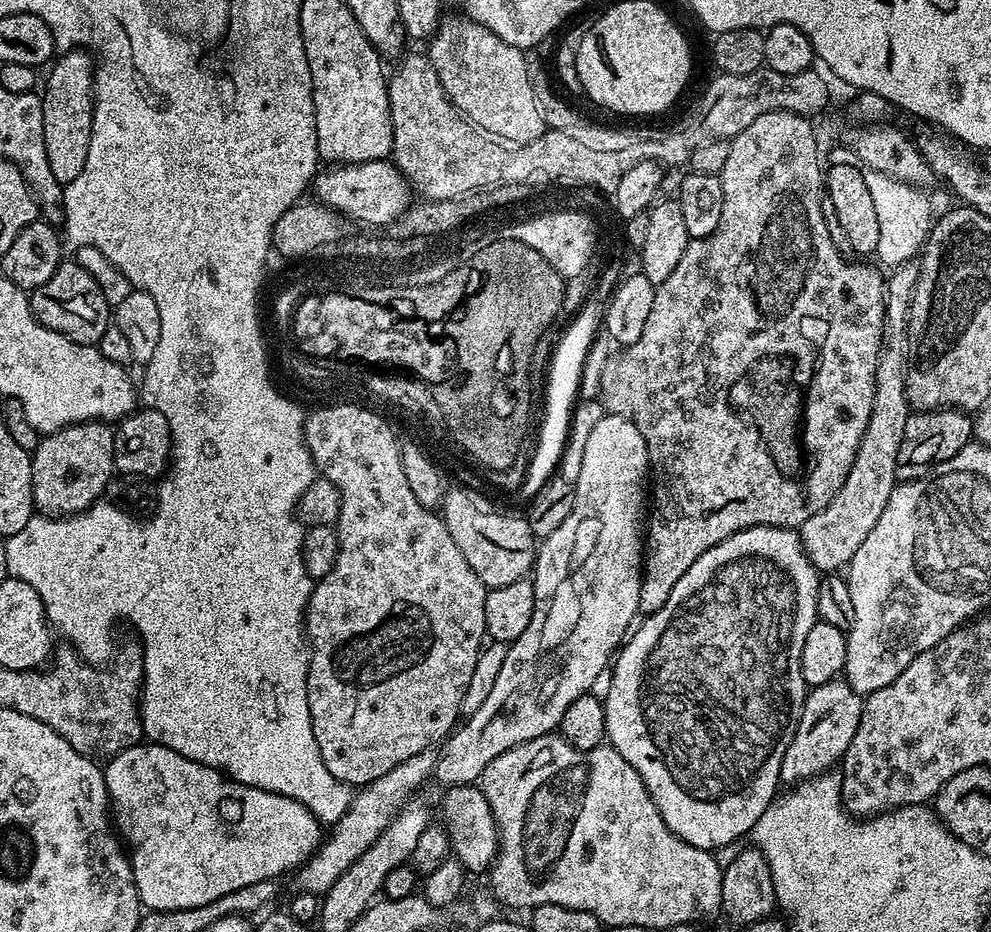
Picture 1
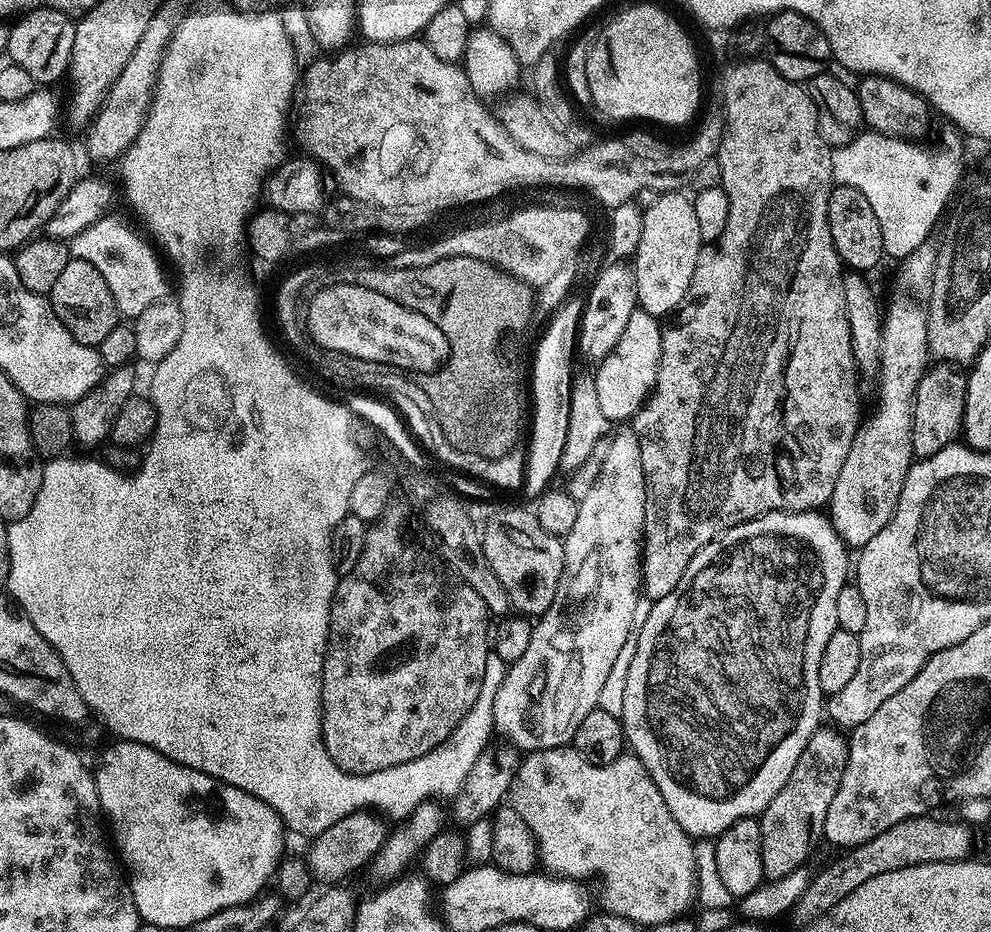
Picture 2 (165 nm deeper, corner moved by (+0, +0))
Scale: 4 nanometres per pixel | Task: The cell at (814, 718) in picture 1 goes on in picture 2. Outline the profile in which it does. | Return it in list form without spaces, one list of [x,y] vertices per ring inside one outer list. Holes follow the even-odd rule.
[[[835,727],[817,728],[816,733],[806,742],[802,758],[798,758],[798,766],[794,766],[790,778],[786,778],[786,786],[782,786],[782,790],[770,798],[758,817],[762,866],[768,880],[780,879],[809,863],[808,855],[812,847],[821,843],[826,810],[830,810],[830,801],[834,799],[834,794],[838,794],[847,761],[848,740],[845,733]]]

